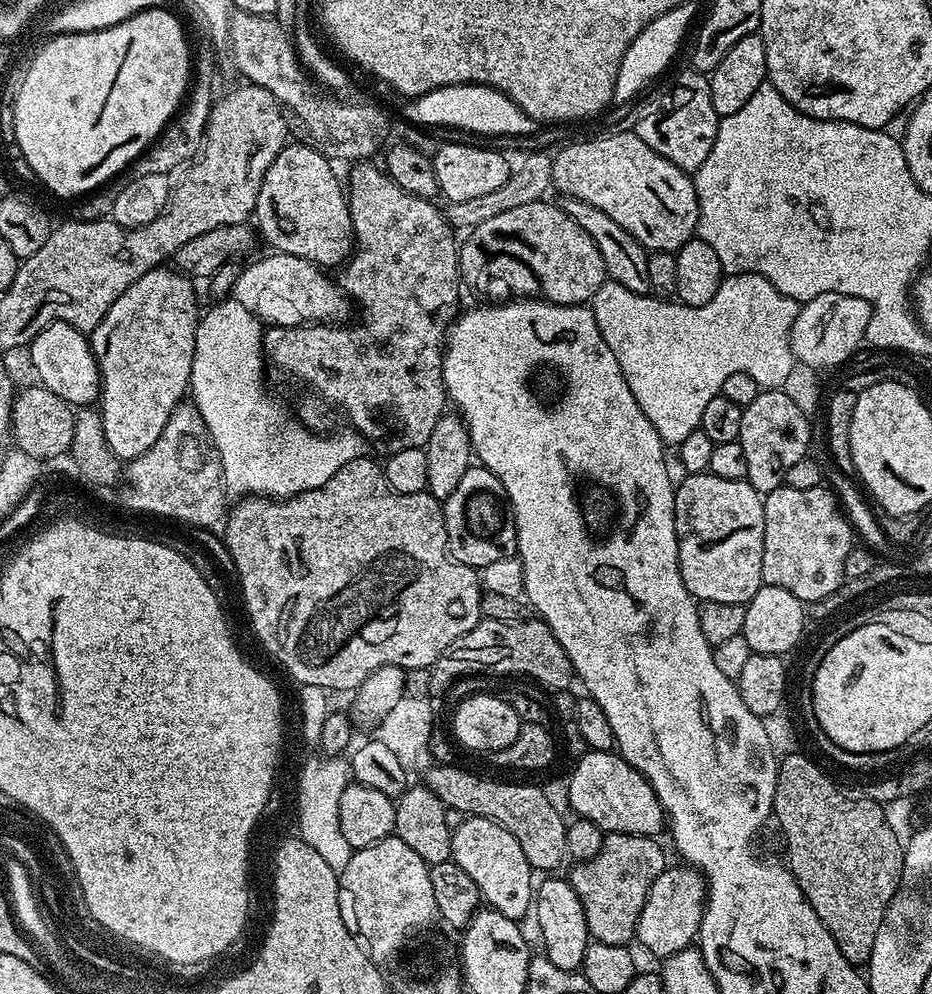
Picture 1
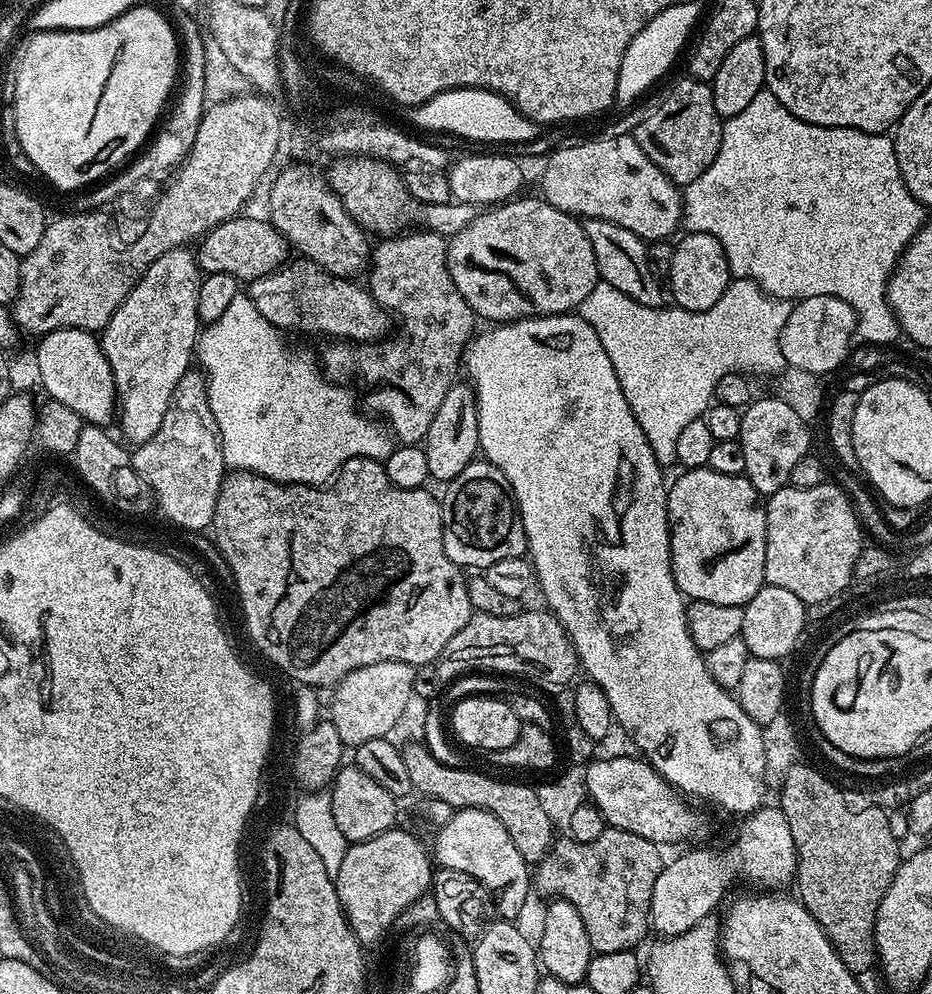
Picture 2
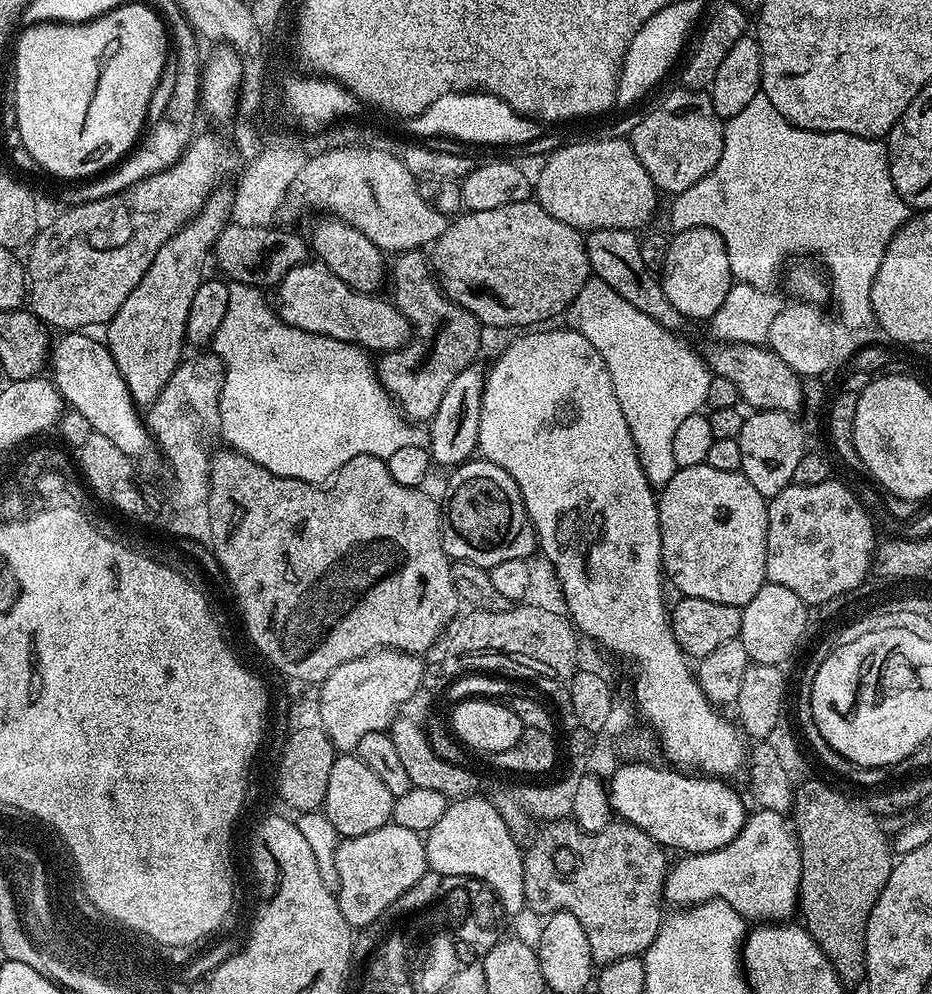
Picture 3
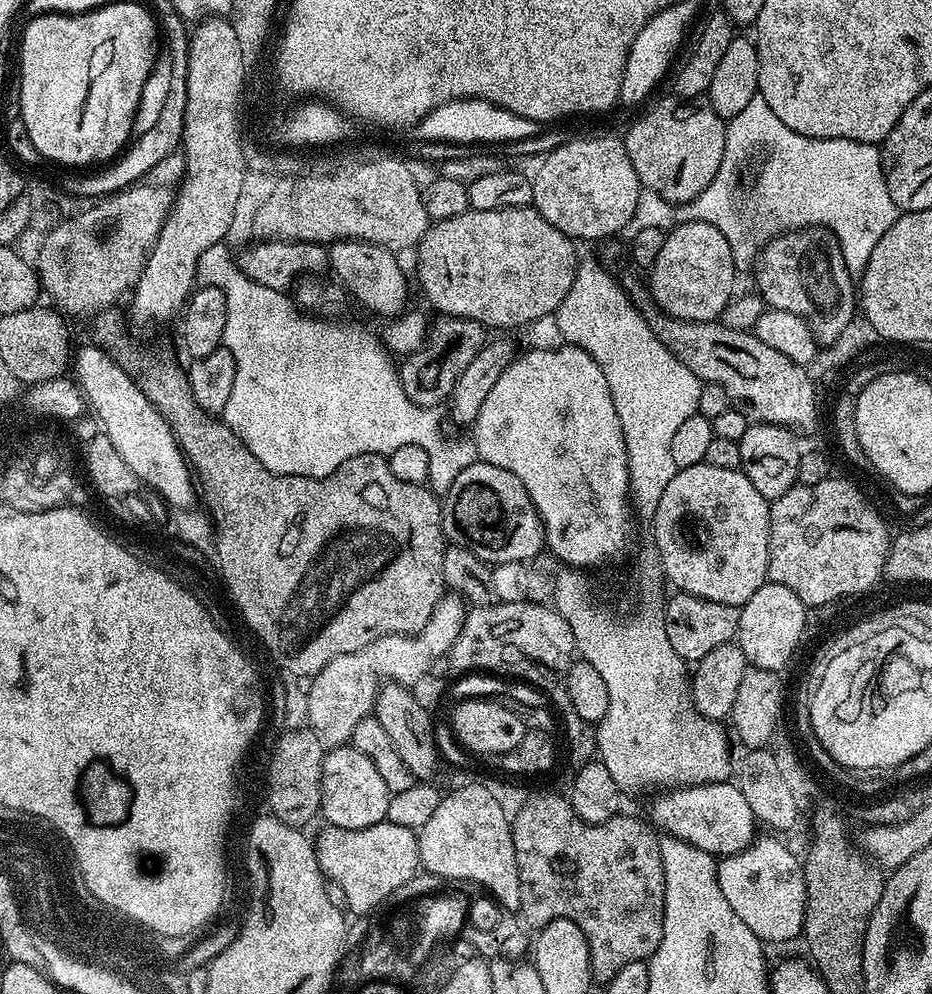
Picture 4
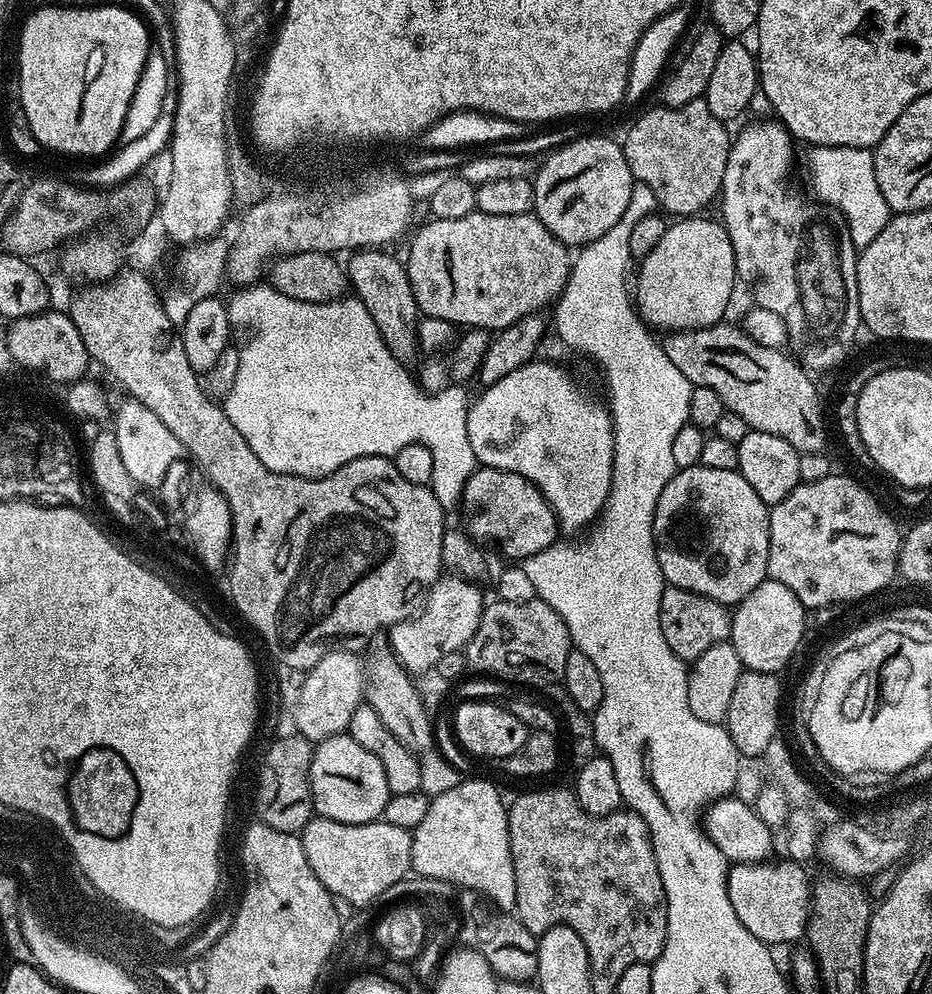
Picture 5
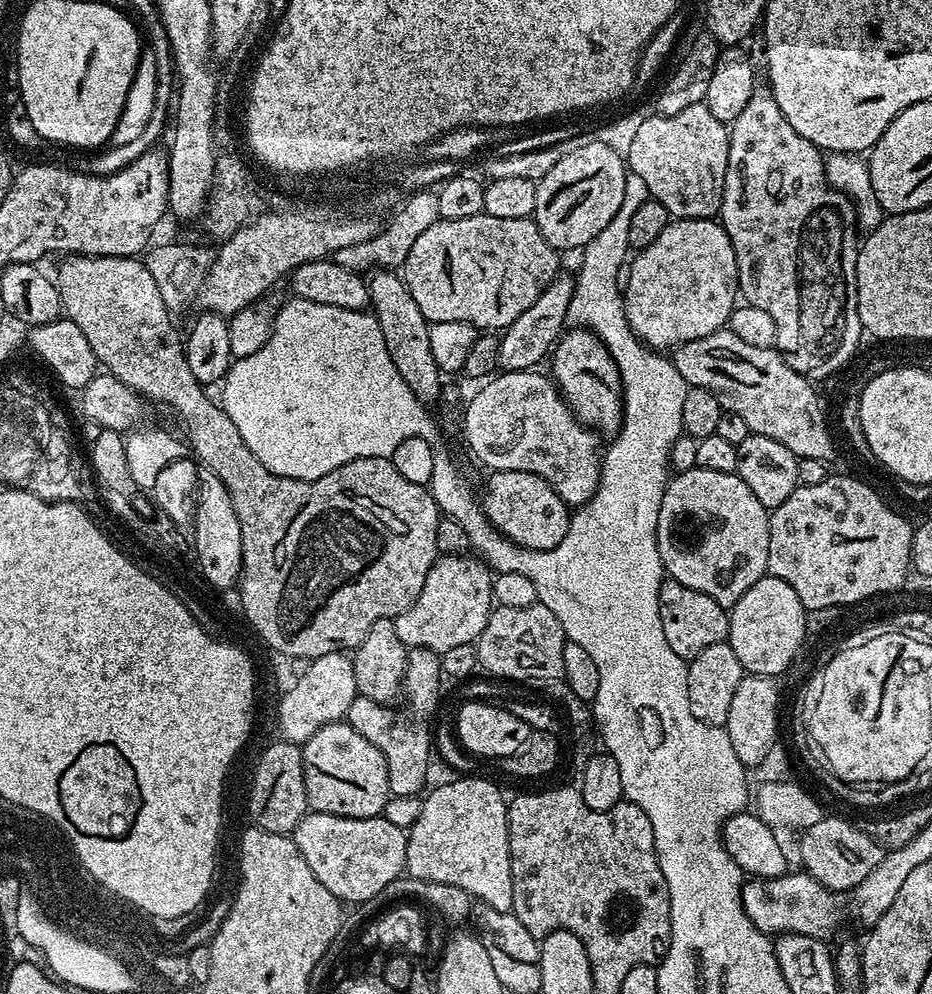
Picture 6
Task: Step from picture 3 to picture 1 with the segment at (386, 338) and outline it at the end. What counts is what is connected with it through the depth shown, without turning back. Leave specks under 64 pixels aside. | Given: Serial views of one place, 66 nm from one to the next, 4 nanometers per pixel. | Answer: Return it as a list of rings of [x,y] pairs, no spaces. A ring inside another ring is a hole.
[[[272,252],[271,255],[260,259],[241,269],[238,279],[231,290],[231,297],[241,302],[246,310],[259,317],[268,326],[292,328],[305,327],[315,323],[342,324],[350,317],[351,299],[343,287],[332,280],[319,265],[312,264],[308,259],[298,258],[297,255],[286,255],[284,253]]]

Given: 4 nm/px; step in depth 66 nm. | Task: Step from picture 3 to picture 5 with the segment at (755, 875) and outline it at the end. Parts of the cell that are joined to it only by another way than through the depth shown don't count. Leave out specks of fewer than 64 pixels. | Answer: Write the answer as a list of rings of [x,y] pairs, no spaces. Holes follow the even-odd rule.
[[[795,859],[776,860],[762,864],[732,864],[728,870],[730,906],[738,914],[738,922],[769,946],[803,941],[808,930],[808,918],[812,907],[810,879],[795,864]]]

